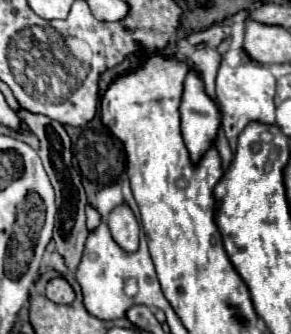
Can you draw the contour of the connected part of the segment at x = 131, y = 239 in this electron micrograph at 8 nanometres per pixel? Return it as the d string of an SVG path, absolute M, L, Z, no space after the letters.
M121 203L117 209L111 211L109 215L109 231L113 241L123 249L123 251L137 251L139 247L139 223L133 215L133 211Z

